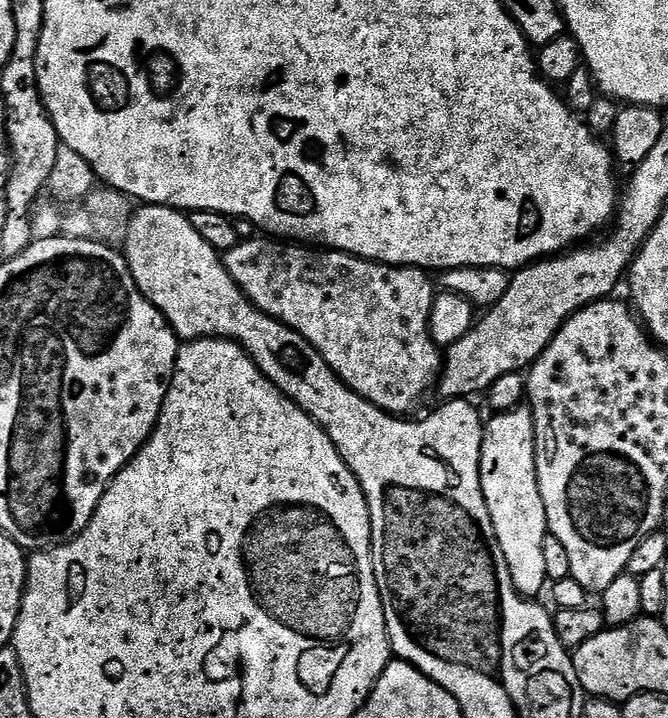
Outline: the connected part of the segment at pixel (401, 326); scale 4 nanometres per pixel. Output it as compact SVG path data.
M276 238L241 239L223 257L223 262L230 278L258 310L302 334L340 381L366 398L366 402L384 412L408 414L431 388L433 391L442 367L442 352L428 332L434 287L425 269L379 264L348 252L317 250Z

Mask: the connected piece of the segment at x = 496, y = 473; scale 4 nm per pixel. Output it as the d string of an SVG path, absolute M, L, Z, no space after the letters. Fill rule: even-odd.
M527 406L498 412L491 418L492 421L487 421L480 451L480 485L490 510L498 546L502 546L506 566L510 566L510 578L521 596L536 598L544 584L546 588L549 583L542 542L550 533L546 506L538 490L534 418Z

